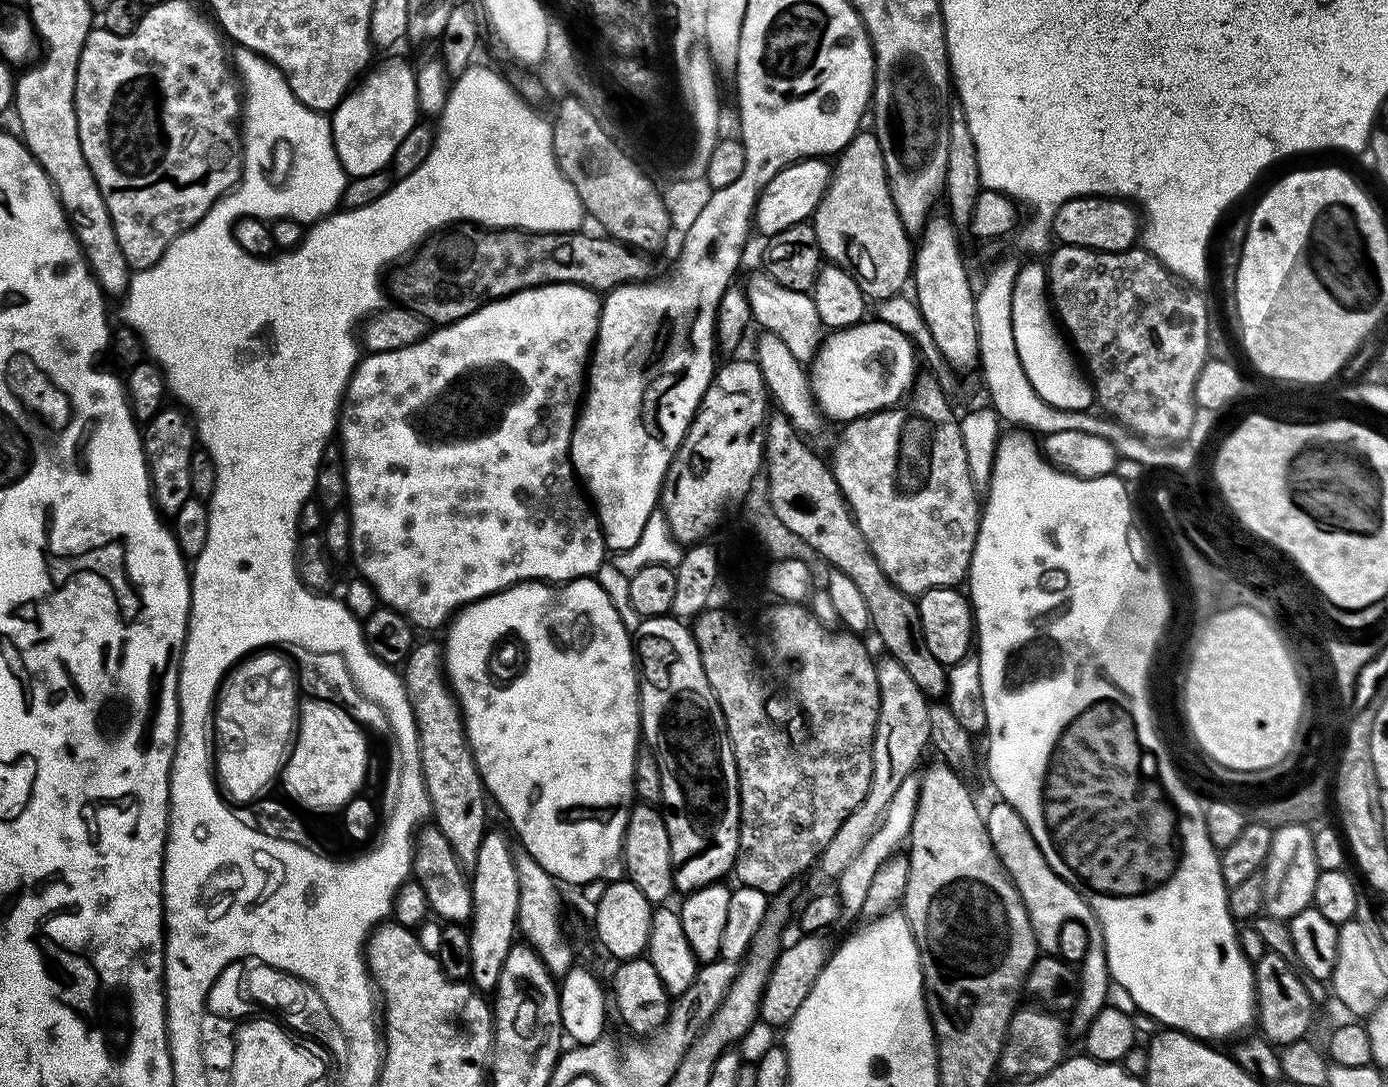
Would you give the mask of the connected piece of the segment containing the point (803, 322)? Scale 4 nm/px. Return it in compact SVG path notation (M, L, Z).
M762 272L751 278L744 291L748 297L752 320L759 323L761 329L774 332L782 338L799 362L806 364L815 359L824 338L824 327L809 293L788 289Z

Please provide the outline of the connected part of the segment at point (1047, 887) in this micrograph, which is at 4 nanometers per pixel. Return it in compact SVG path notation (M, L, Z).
M996 802L989 812L986 812L986 823L988 825L988 837L996 851L996 857L1008 873L1008 879L1015 884L1020 896L1024 899L1024 907L1029 915L1039 918L1044 916L1048 924L1059 926L1065 920L1073 919L1076 912L1084 912L1086 905L1080 894L1064 881L1046 862L1042 850L1038 850L1038 842L1030 834L1026 822L1016 810L1009 804Z

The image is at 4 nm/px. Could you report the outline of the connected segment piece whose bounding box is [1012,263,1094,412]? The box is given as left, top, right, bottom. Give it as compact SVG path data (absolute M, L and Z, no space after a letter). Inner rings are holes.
M1025 263L1021 267L1013 288L1012 324L1022 370L1041 399L1052 408L1062 411L1083 412L1091 409L1094 404L1094 388L1054 323L1054 312L1048 295L1048 274L1043 263Z

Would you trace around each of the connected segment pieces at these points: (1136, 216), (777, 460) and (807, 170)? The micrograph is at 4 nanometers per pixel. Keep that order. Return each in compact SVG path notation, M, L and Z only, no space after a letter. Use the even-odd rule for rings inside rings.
M1079 196L1053 211L1050 232L1060 244L1099 252L1125 252L1141 239L1142 216L1129 201L1114 196Z
M775 411L769 417L768 437L765 443L766 470L769 471L766 496L776 516L805 547L807 545L822 559L829 560L835 571L841 572L858 586L869 608L871 631L880 635L885 650L892 655L889 657L902 665L920 691L929 698L943 697L949 691L948 673L945 665L934 658L930 646L926 646L919 607L912 607L912 624L904 624L897 610L892 608L888 592L893 593L895 588L857 529L829 465L803 441L805 439L783 411ZM776 438L780 438L780 442Z
M809 158L797 162L764 185L754 213L755 227L760 227L762 235L780 238L791 233L800 224L811 221L832 179L833 169L828 163L824 158Z

